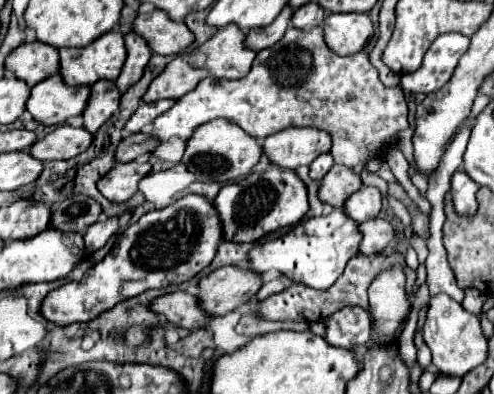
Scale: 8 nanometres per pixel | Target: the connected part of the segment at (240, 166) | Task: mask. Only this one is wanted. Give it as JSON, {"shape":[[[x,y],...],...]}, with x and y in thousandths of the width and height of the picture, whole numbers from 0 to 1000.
{"shape":[[[431,302],[427,312],[415,312],[411,322],[395,327],[395,343],[379,358],[379,378],[366,409],[395,444],[399,459],[460,464],[496,449],[508,424],[528,404],[528,393],[528,368],[500,338],[492,338],[492,327],[484,327],[468,307]]]}

